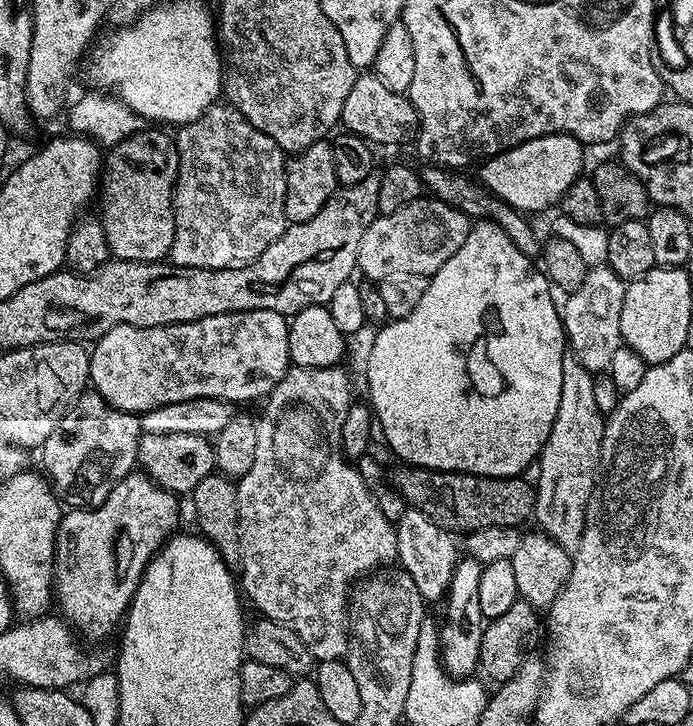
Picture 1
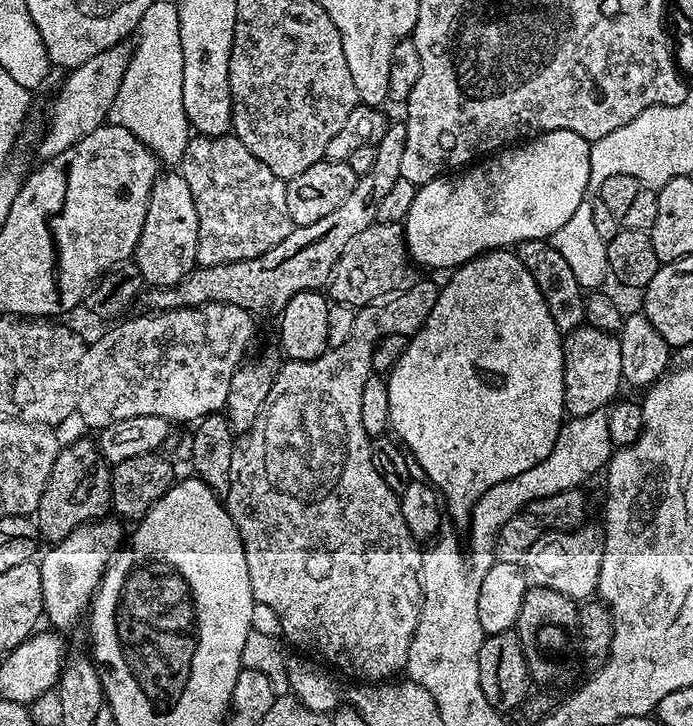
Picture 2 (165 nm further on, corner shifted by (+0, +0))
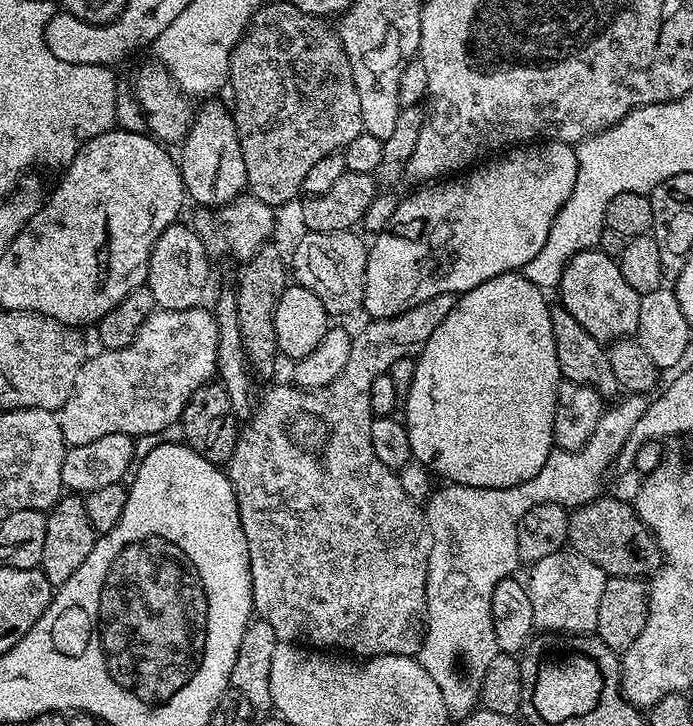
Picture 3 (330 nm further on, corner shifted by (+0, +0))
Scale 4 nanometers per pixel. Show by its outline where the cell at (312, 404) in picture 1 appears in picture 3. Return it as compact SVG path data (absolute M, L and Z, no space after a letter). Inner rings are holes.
M451 292L438 294L434 298L426 298L418 306L406 310L397 316L385 320L372 320L359 333L353 335L350 346L350 359L334 382L321 388L298 388L291 383L280 384L272 388L264 396L264 401L255 405L251 413L252 421L239 429L234 454L226 465L228 480L238 502L238 514L242 522L242 530L248 543L250 558L250 574L252 575L252 606L255 615L261 620L274 626L277 641L291 642L307 646L313 650L335 650L340 654L351 654L356 658L369 656L411 656L415 657L424 645L424 629L428 610L428 563L430 562L430 530L424 521L423 507L417 501L411 500L402 490L399 475L393 469L387 468L374 454L374 446L370 446L370 422L374 418L370 410L370 385L374 378L389 375L392 365L400 358L417 357L420 351L430 342L430 334L442 326L446 314L454 310L457 297Z

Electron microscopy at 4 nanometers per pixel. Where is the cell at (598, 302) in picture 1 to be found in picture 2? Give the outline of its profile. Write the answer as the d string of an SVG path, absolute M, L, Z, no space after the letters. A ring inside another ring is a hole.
M581 326L563 337L564 342L564 411L569 417L605 410L621 395L622 346L611 332Z

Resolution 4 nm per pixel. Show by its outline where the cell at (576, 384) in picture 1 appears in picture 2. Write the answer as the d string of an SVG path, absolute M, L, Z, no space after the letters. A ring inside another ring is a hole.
M592 522L585 523L572 532L554 532L551 530L541 531L538 542L526 550L522 561L524 572L527 576L527 583L538 588L549 588L558 594L566 594L570 599L583 602L597 595L598 574L602 570L602 550L604 549L604 537L601 529L592 525Z

